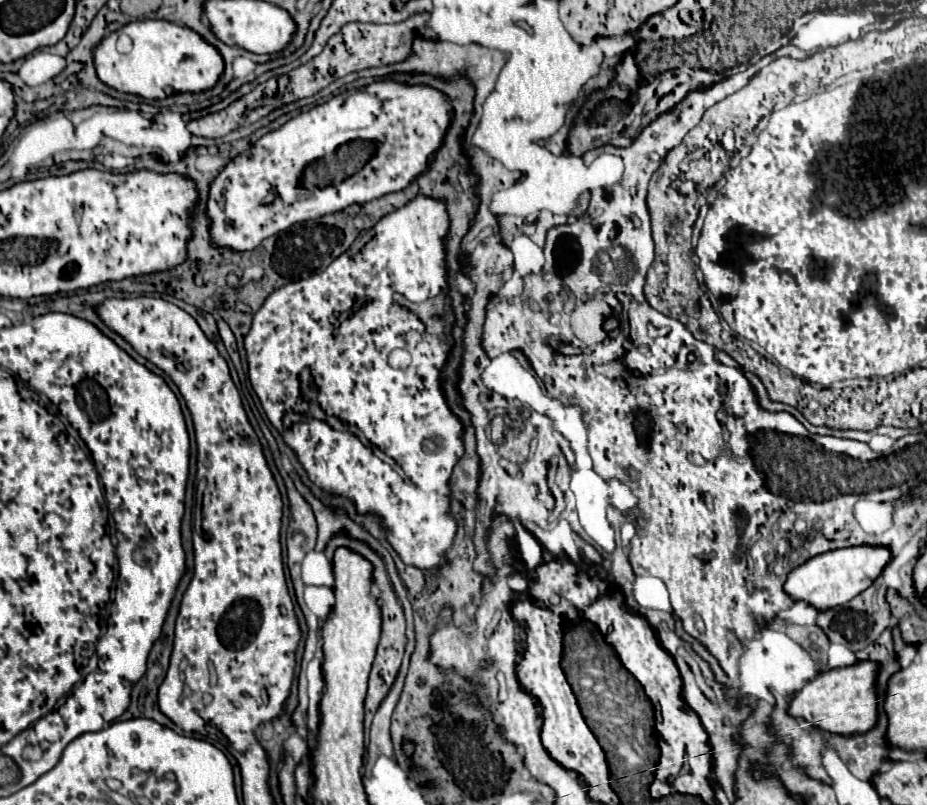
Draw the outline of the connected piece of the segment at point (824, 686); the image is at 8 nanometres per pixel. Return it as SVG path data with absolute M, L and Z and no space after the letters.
M856 662L854 666L834 668L820 672L790 702L790 714L802 716L814 726L840 736L852 736L854 732L870 732L878 722L878 696L876 696L876 674L880 672L878 662Z

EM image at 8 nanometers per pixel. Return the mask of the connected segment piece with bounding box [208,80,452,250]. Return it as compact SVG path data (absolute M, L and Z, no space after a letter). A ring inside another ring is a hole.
M378 80L358 90L338 94L326 104L320 104L310 112L292 118L282 128L262 136L248 152L230 160L228 166L216 176L216 180L210 186L210 198L208 198L208 216L212 220L210 228L212 242L216 246L228 246L232 250L252 250L264 238L274 236L296 222L316 220L332 212L340 212L350 204L364 204L384 194L400 192L408 188L418 176L422 176L422 172L428 172L430 160L434 152L440 150L446 136L446 128L450 128L450 124L452 124L452 104L444 92L432 86ZM354 138L374 140L380 144L378 154L362 168L362 172L356 172L354 176L350 176L350 180L344 180L338 186L324 186L322 192L302 182L308 162L320 160L328 152L334 152L340 144L346 144Z

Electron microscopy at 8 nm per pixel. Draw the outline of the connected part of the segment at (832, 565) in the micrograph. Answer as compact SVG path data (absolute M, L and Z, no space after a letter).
M850 546L824 552L820 556L810 558L806 564L794 568L784 584L784 590L794 600L804 600L818 610L828 610L846 604L866 588L874 584L874 580L882 574L882 568L892 560L892 552L888 546Z

